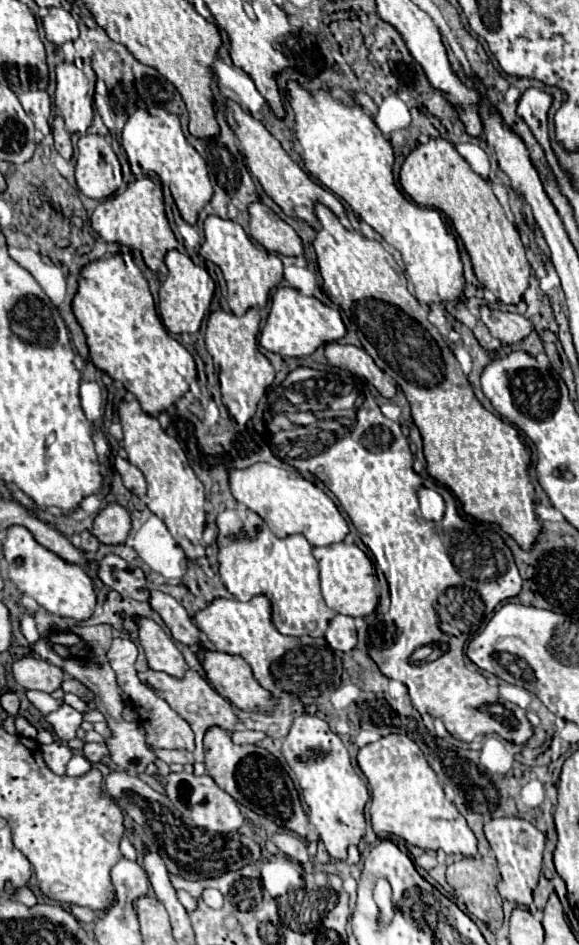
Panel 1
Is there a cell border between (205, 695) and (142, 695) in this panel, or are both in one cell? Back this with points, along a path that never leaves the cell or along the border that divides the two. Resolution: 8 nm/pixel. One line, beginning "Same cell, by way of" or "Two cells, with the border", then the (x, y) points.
Two cells, with the border (141, 682), (149, 685), (158, 694), (158, 697), (164, 699), (180, 717), (183, 717), (190, 724), (195, 734), (195, 749), (192, 752)

